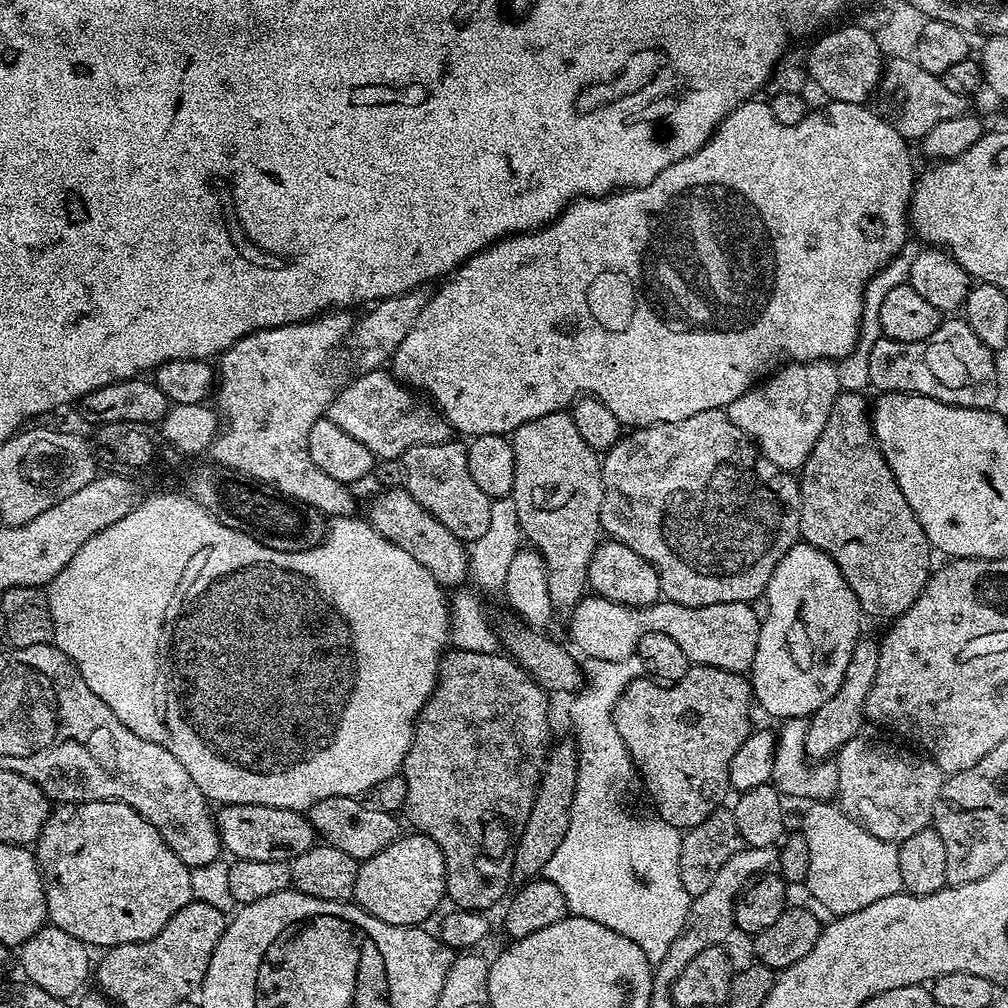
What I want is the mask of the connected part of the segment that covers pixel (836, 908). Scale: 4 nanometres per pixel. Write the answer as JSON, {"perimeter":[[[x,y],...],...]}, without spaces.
{"perimeter":[[[835,803],[832,804],[810,805],[804,812],[804,828],[802,828],[802,834],[806,838],[806,846],[810,846],[810,874],[806,881],[806,889],[808,888],[807,895],[822,902],[826,905],[827,909],[833,911],[836,918],[839,918],[846,914],[854,914],[858,910],[870,906],[870,902],[878,902],[878,898],[890,898],[894,894],[898,894],[902,891],[900,871],[898,870],[898,854],[900,853],[900,849],[895,843],[883,841],[882,838],[876,838],[873,834],[860,828],[858,822],[852,821],[841,807],[837,806]]]}

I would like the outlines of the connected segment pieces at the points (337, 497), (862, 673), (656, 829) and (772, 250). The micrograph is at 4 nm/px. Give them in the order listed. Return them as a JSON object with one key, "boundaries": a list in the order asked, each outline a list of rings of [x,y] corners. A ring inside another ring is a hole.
{"boundaries":[[[[333,310],[313,316],[311,320],[258,330],[244,336],[220,353],[218,383],[214,388],[214,404],[222,413],[222,427],[210,449],[210,456],[216,459],[213,461],[219,467],[233,468],[261,484],[267,484],[281,496],[314,506],[328,518],[353,515],[356,512],[356,500],[352,497],[353,489],[349,485],[330,478],[330,474],[322,474],[322,470],[314,466],[308,439],[314,422],[325,419],[330,402],[334,402],[346,383],[344,368],[336,355],[352,334],[352,314],[348,310]]],[[[862,638],[854,646],[854,654],[850,654],[850,666],[846,666],[846,674],[842,678],[842,686],[838,686],[838,694],[834,694],[830,702],[826,702],[817,712],[813,712],[808,720],[804,754],[809,761],[827,761],[835,757],[844,744],[861,735],[860,727],[866,724],[864,707],[870,688],[874,686],[874,676],[878,674],[879,657],[880,645],[875,639],[872,641]]],[[[637,655],[622,658],[618,662],[589,659],[587,663],[584,700],[588,704],[596,704],[596,708],[576,708],[572,712],[572,724],[576,727],[574,740],[580,758],[580,768],[576,772],[578,787],[584,788],[584,904],[569,904],[568,910],[571,915],[590,918],[622,934],[622,938],[630,938],[630,942],[638,945],[648,960],[657,962],[666,957],[671,943],[679,938],[688,916],[690,897],[686,894],[686,886],[682,886],[680,877],[681,829],[670,826],[659,818],[639,820],[634,813],[624,809],[624,791],[632,776],[634,780],[634,765],[622,734],[616,729],[612,711],[626,686],[645,675],[644,663]]],[[[753,98],[745,100],[739,104],[735,110],[716,127],[716,131],[700,149],[672,166],[666,166],[654,182],[643,184],[641,188],[625,188],[619,192],[613,192],[607,196],[586,196],[578,200],[573,200],[551,224],[545,224],[543,228],[533,228],[531,232],[517,232],[504,239],[491,244],[489,248],[483,248],[476,256],[471,256],[464,261],[455,272],[451,273],[439,285],[437,292],[433,291],[428,298],[426,310],[418,314],[418,322],[414,322],[414,327],[410,329],[410,334],[402,341],[402,346],[393,354],[390,361],[391,371],[401,384],[415,390],[417,393],[426,394],[437,412],[448,422],[449,429],[461,432],[459,435],[464,438],[481,436],[482,434],[498,434],[499,436],[515,432],[518,426],[526,422],[534,422],[534,418],[542,418],[542,414],[551,412],[563,412],[577,399],[578,394],[593,396],[598,398],[607,408],[614,413],[614,418],[622,426],[632,428],[647,428],[649,424],[665,424],[666,422],[682,422],[694,414],[702,414],[702,410],[711,408],[727,409],[728,405],[734,402],[749,388],[753,387],[765,374],[793,362],[801,364],[807,360],[831,360],[839,362],[844,356],[849,355],[855,348],[859,340],[860,319],[863,316],[863,294],[864,285],[880,268],[886,266],[902,250],[904,244],[910,239],[910,205],[912,203],[912,189],[918,179],[917,173],[912,173],[912,152],[909,141],[905,140],[898,130],[888,120],[880,115],[879,111],[873,110],[868,104],[855,104],[854,102],[838,102],[828,100],[825,108],[809,111],[798,126],[782,126],[778,118],[770,110],[770,106],[763,99]]]]}

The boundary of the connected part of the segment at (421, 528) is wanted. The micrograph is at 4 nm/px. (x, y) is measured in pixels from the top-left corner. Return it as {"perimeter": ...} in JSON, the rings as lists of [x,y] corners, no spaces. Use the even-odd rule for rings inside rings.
{"perimeter":[[[385,488],[377,493],[368,504],[366,519],[378,535],[406,550],[406,554],[410,554],[410,558],[414,558],[418,566],[426,566],[426,570],[430,570],[430,574],[442,586],[456,588],[464,579],[469,579],[470,552],[465,541],[450,534],[450,530],[446,530],[446,526],[442,526],[442,522],[438,522],[438,518],[434,518],[430,510],[414,502],[407,488]]]}

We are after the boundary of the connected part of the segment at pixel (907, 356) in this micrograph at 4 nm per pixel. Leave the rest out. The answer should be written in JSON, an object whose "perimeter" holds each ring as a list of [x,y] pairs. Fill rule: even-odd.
{"perimeter":[[[963,318],[945,319],[925,340],[898,342],[883,338],[870,353],[870,385],[877,393],[909,392],[957,404],[963,408],[992,408],[997,397],[995,355],[970,330]]]}

